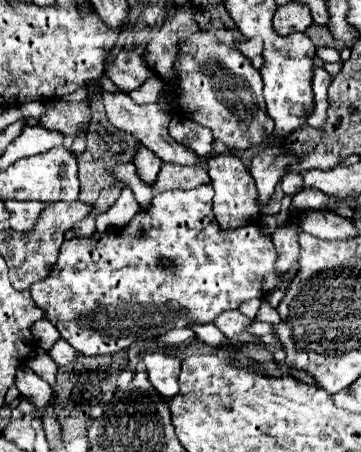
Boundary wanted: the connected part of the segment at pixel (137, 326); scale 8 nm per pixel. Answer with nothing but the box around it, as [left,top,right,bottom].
[31,184,295,356]

